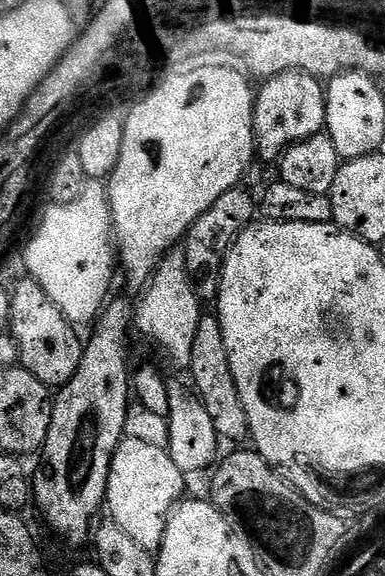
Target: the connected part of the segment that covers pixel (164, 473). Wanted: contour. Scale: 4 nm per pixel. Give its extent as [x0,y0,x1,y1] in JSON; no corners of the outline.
[105,438,185,552]

